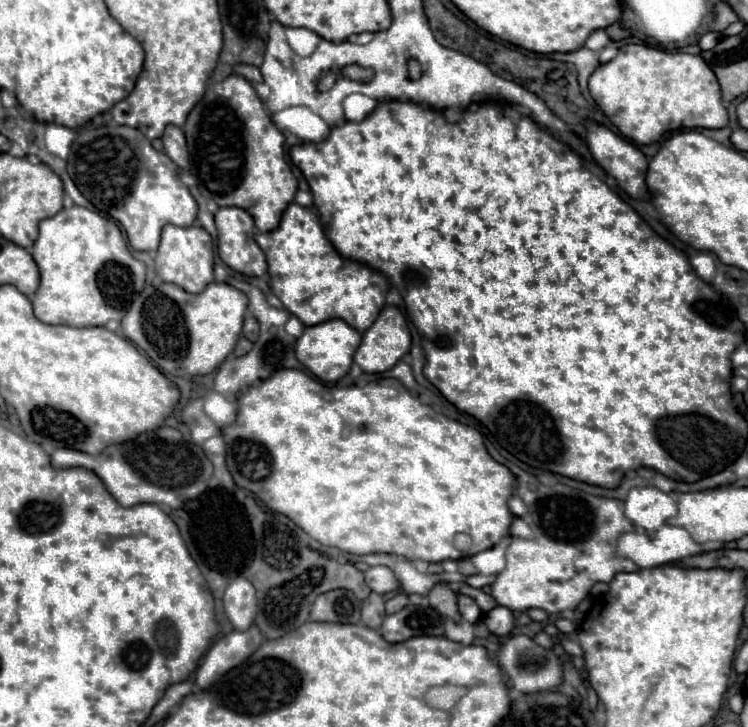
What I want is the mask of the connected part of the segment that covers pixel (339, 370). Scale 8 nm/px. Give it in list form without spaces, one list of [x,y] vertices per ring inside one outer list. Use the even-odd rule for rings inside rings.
[[[334,318],[316,326],[306,326],[304,334],[296,342],[296,356],[322,382],[336,382],[348,374],[360,340],[362,340],[362,334],[358,330],[350,328],[344,320]]]

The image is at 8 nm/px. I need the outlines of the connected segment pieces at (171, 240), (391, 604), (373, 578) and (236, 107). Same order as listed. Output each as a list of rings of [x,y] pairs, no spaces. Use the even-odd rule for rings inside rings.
[[[168,224],[162,230],[160,246],[158,246],[158,252],[154,258],[156,274],[164,282],[172,282],[172,284],[178,284],[180,288],[186,288],[186,292],[202,292],[206,288],[206,284],[210,284],[210,280],[214,280],[212,258],[214,258],[212,238],[202,226],[180,228],[180,226]]]
[[[400,592],[400,594],[396,594],[394,598],[390,598],[390,600],[386,602],[386,614],[400,612],[400,610],[402,610],[406,604],[408,604],[408,596],[406,596],[404,592]]]
[[[372,566],[364,572],[364,578],[366,578],[366,584],[378,594],[386,594],[400,588],[398,578],[388,566]]]
[[[238,74],[210,82],[182,130],[210,198],[218,206],[248,210],[260,232],[276,228],[286,204],[294,200],[298,182],[284,160],[284,134],[270,120],[254,86]]]

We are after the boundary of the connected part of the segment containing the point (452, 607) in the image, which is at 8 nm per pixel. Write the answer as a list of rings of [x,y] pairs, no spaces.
[[[438,582],[430,594],[428,594],[428,600],[430,600],[430,606],[440,612],[442,616],[448,616],[452,618],[454,622],[460,620],[460,612],[458,612],[458,606],[456,606],[456,598],[458,594],[446,584],[446,582]]]

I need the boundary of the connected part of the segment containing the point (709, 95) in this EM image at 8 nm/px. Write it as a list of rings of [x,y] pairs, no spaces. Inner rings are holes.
[[[628,44],[618,50],[618,56],[606,64],[600,64],[588,80],[590,96],[596,100],[600,110],[610,118],[610,122],[620,130],[622,136],[634,144],[652,144],[664,134],[686,128],[724,128],[728,124],[728,112],[722,104],[720,86],[714,72],[702,60],[702,56],[692,56],[684,52],[666,52],[660,48],[650,48],[644,44]]]

